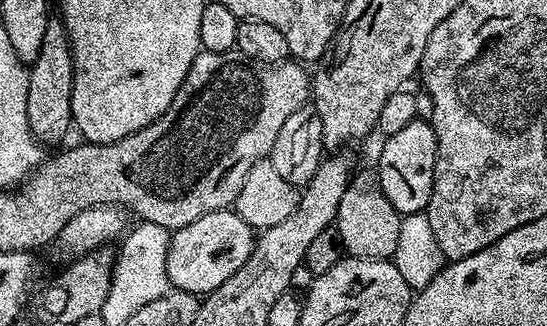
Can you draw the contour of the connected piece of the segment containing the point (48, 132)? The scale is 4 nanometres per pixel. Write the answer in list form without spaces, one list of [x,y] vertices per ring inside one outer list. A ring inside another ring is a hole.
[[[52,19],[44,30],[44,39],[40,46],[40,55],[28,67],[28,127],[30,134],[43,147],[61,146],[66,132],[71,132],[74,116],[72,115],[72,83],[74,82],[74,60],[70,50],[70,40],[64,23]]]

